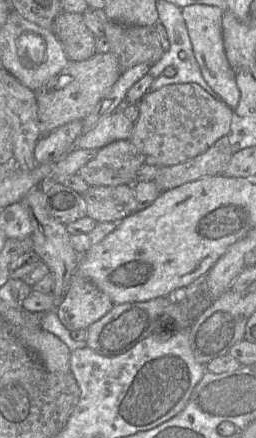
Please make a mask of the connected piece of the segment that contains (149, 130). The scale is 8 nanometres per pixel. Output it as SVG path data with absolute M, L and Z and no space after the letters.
M175 83L165 85L162 88L153 91L147 92L146 95L138 102L139 106L139 117L134 122L133 133L130 137L130 141L136 146L138 151L145 156L154 156L159 160L159 166L171 166L176 165L182 162L185 162L209 149L217 140L221 137L226 136L230 133L230 126L232 121L232 115L234 110L231 109L225 102L219 101L215 99L212 95L210 95L205 89L203 89L197 83Z

